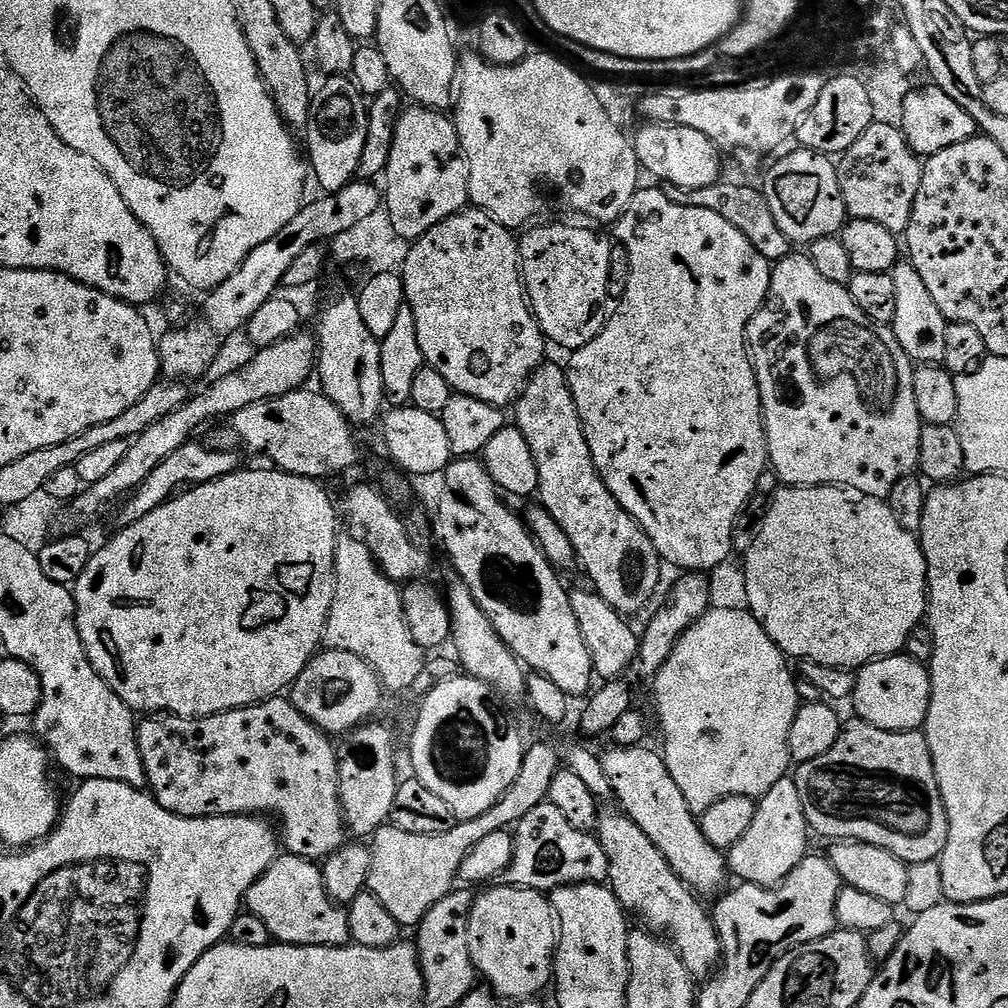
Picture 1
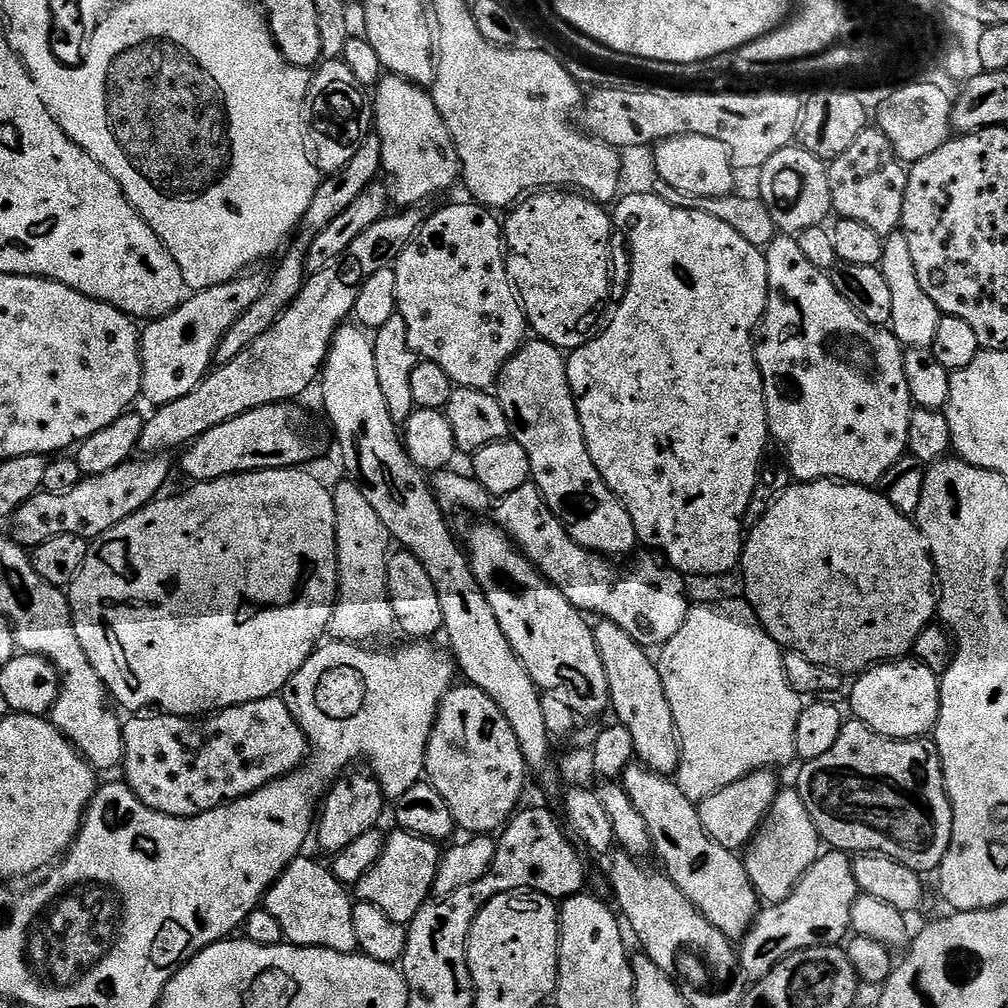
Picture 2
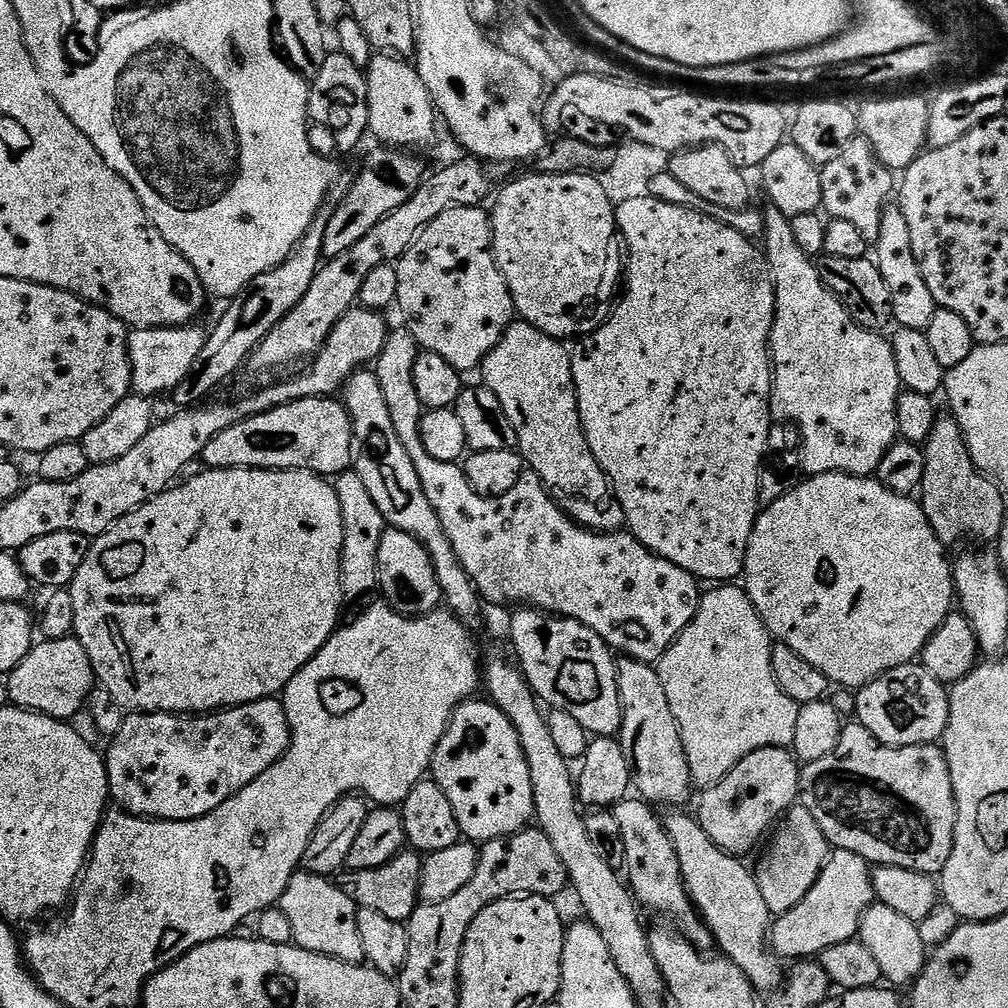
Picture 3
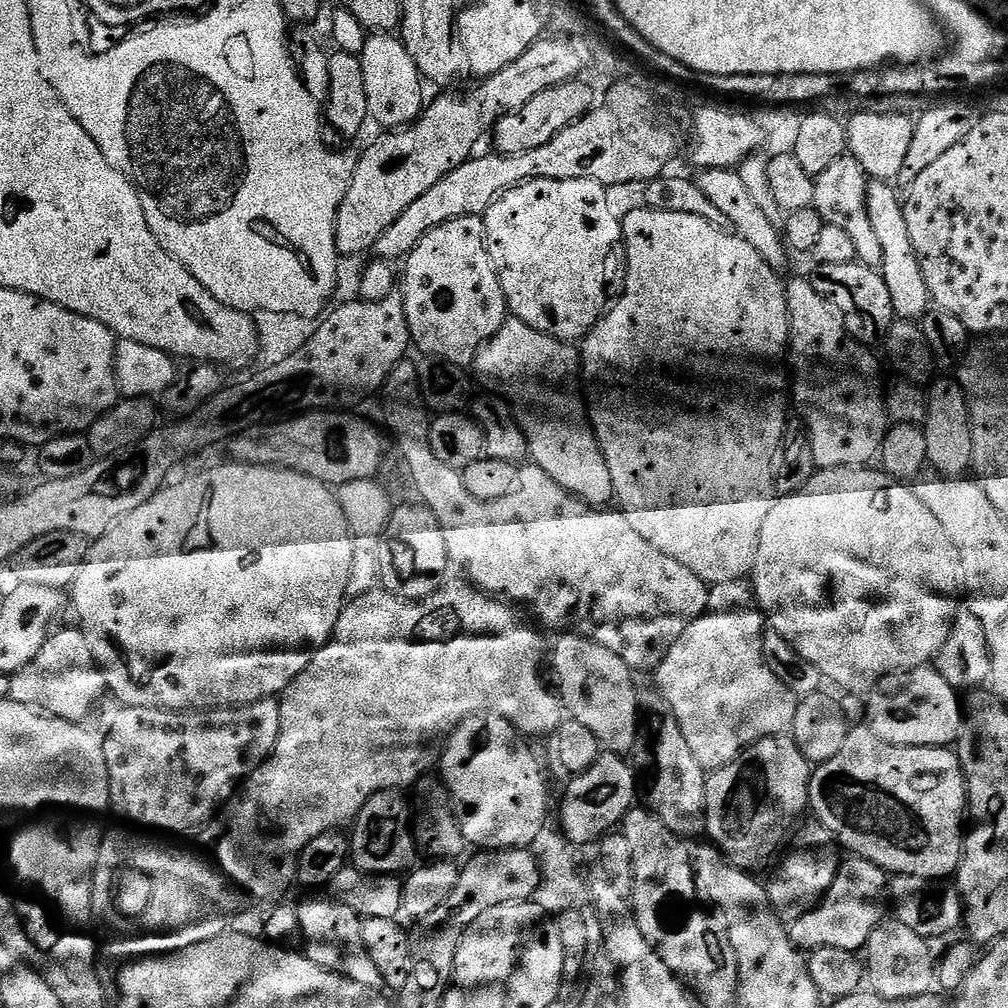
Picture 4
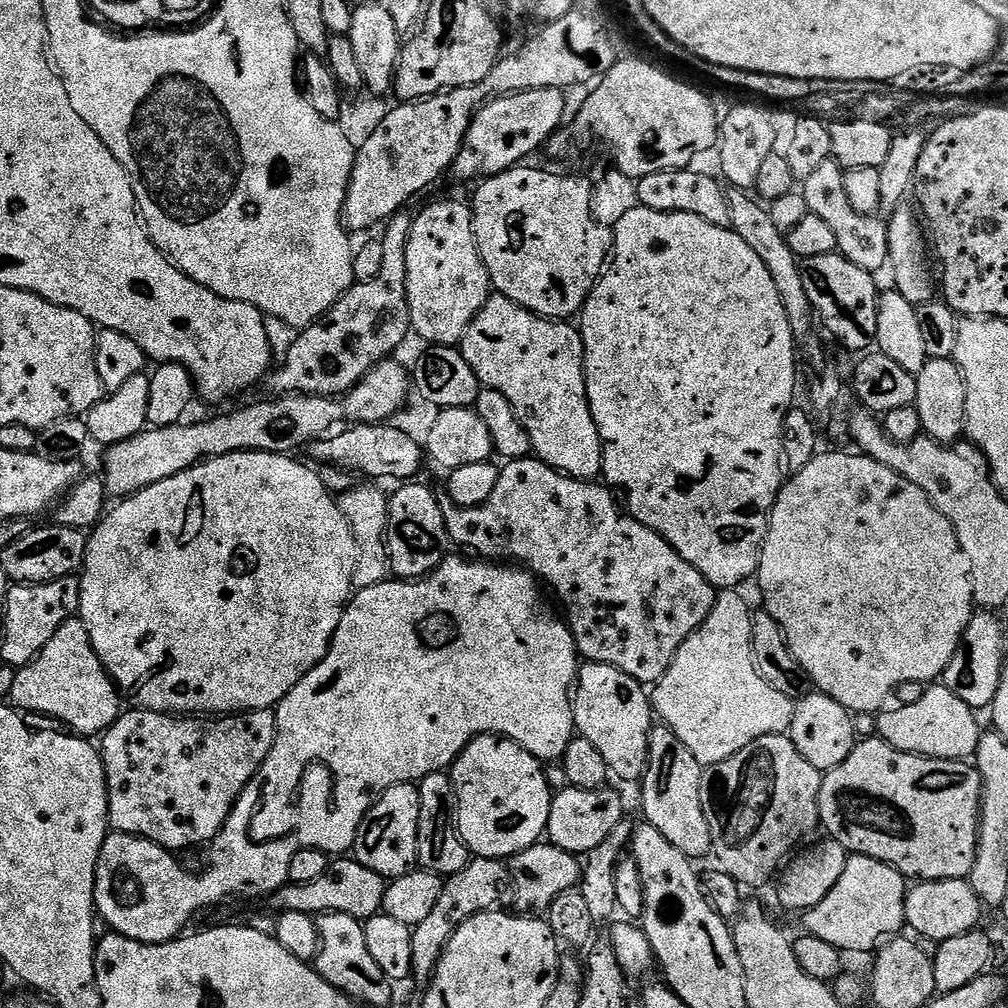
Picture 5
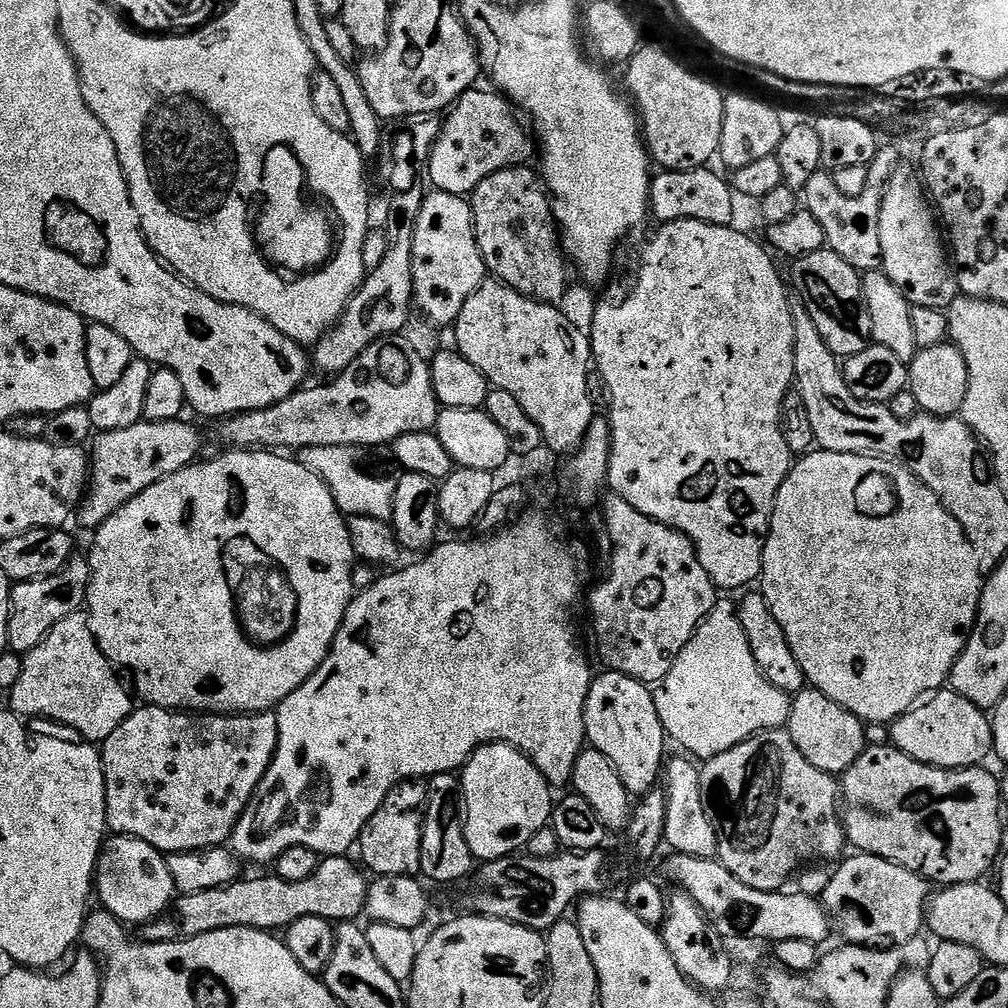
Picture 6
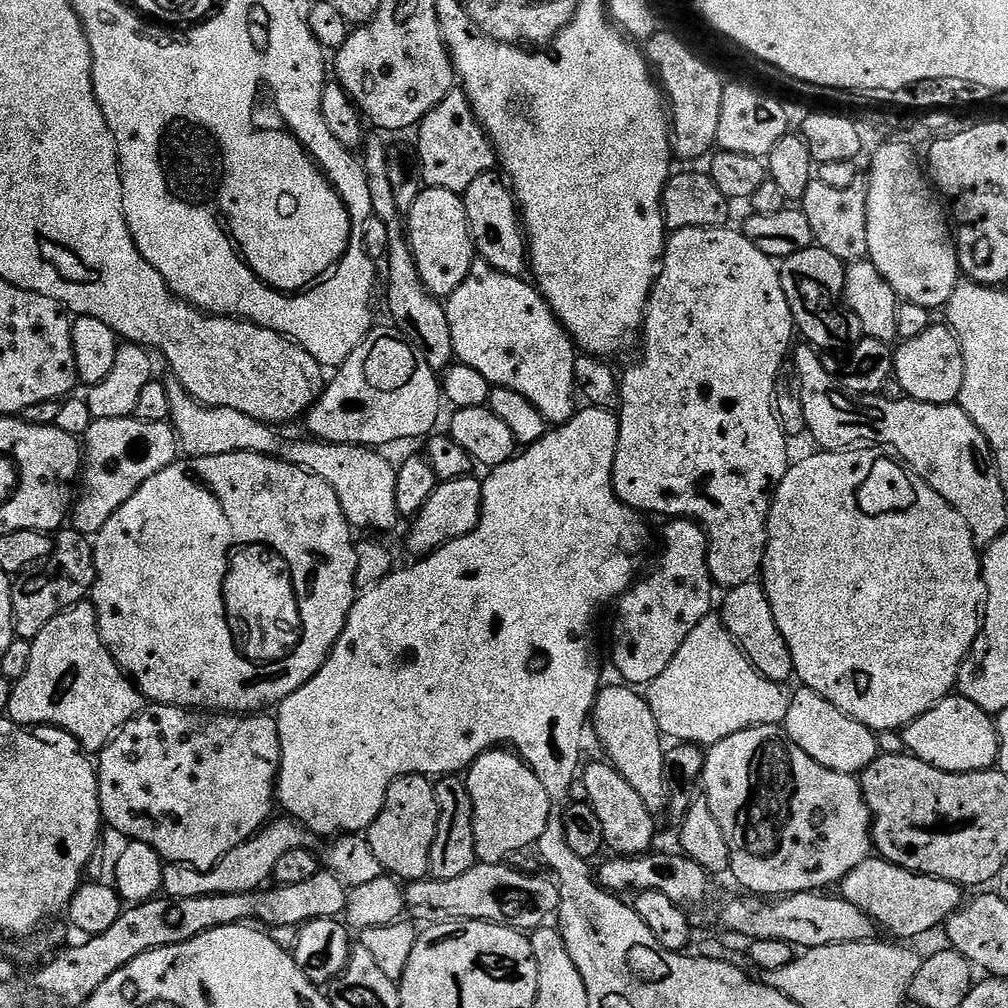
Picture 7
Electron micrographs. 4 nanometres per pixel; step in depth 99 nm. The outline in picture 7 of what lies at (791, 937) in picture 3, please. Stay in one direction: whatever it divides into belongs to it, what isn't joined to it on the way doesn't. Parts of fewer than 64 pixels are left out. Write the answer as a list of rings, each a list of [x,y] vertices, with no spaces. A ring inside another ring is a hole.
[[[869,858],[854,866],[854,870],[840,881],[838,892],[846,902],[865,912],[883,931],[885,928],[892,935],[889,937],[904,942],[912,942],[915,936],[934,931],[939,924],[941,927],[966,900],[966,896],[960,893],[963,892],[961,885],[911,872],[883,858]]]

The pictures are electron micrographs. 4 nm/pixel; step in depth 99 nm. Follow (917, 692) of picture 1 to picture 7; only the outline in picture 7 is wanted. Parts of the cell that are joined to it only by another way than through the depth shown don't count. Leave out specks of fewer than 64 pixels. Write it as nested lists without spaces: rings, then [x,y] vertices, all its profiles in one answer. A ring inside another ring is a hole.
[[[959,694],[939,700],[926,714],[910,722],[902,735],[911,755],[943,772],[986,772],[995,769],[1000,758],[995,719]]]

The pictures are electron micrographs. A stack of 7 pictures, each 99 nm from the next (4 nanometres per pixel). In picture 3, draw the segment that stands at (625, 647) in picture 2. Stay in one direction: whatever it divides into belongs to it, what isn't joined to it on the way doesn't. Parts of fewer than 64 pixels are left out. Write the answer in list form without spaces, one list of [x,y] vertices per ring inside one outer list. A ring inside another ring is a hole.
[[[624,658],[617,663],[616,677],[618,678],[620,705],[622,706],[622,726],[618,733],[618,739],[632,766],[632,788],[635,791],[640,791],[637,793],[653,806],[661,806],[660,804],[684,806],[680,804],[686,803],[691,798],[692,792],[694,793],[690,762],[686,758],[678,722],[674,718],[674,710],[670,710],[670,701],[666,698],[666,686],[662,686],[659,671],[653,665],[641,660]]]

